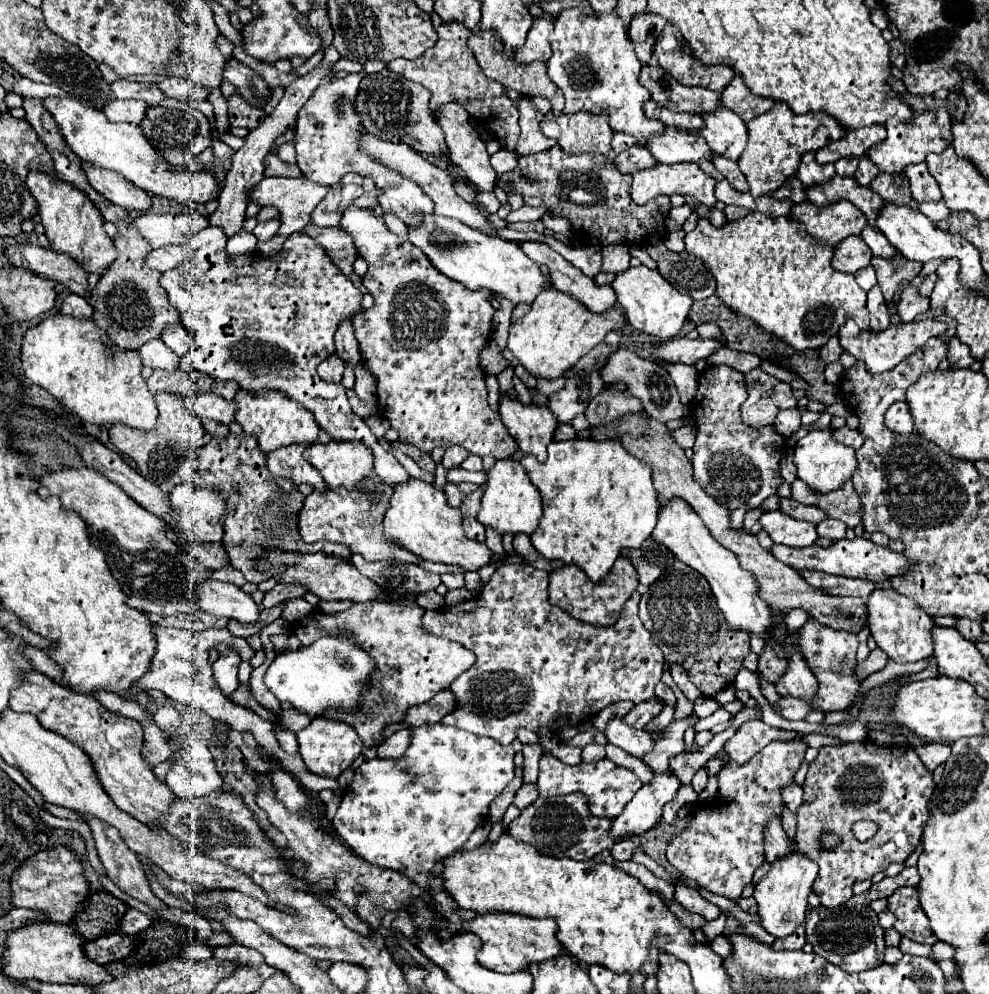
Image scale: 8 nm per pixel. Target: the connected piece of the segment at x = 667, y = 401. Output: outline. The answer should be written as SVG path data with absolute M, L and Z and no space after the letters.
M620 347L616 353L612 353L612 357L608 359L608 363L602 367L602 379L606 383L614 383L614 381L624 381L628 385L628 391L640 399L644 411L654 417L656 421L672 421L672 419L682 419L686 415L686 407L680 403L678 391L674 387L672 377L654 361L650 359L642 359L638 357L634 351Z

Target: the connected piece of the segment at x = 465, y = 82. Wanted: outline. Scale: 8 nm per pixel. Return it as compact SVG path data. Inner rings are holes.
M450 21L450 25L442 23L438 27L438 43L432 49L428 49L422 57L414 61L396 59L388 67L410 81L424 85L432 93L432 99L430 99L432 111L440 107L440 103L456 101L456 103L462 103L470 113L470 117L476 117L480 123L518 123L516 105L506 97L504 87L498 81L490 81L482 73L480 65L476 63L472 51L466 45L468 37L470 37L470 29L466 29L466 25L458 21L454 23Z

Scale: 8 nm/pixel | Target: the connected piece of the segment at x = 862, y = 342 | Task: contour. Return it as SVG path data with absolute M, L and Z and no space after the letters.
M846 319L846 323L840 329L840 345L844 347L844 351L848 351L856 359L864 361L870 373L884 373L884 371L890 371L892 367L896 367L910 353L918 351L930 337L940 337L944 331L946 331L946 323L936 321L936 319L898 323L898 325L890 325L884 331L878 331L878 333L862 331L854 321Z

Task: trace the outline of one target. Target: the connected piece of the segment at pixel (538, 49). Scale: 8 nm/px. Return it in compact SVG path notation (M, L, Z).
M544 13L542 17L536 17L530 31L528 31L528 39L522 45L522 49L518 49L518 53L514 55L520 63L532 63L532 61L548 61L552 51L550 51L550 33L554 27L554 17L550 17L548 13Z

